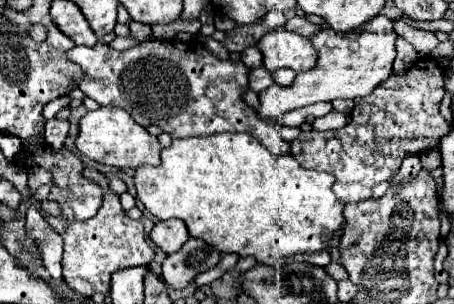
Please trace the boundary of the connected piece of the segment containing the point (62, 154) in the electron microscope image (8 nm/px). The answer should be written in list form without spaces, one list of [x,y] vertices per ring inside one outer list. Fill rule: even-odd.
[[[40,143],[40,145],[26,145],[22,147],[22,151],[18,153],[16,161],[22,161],[22,167],[30,169],[30,167],[48,167],[52,173],[54,173],[54,187],[48,195],[48,199],[60,203],[62,207],[62,215],[66,219],[72,219],[72,221],[84,221],[84,219],[90,219],[96,215],[100,203],[102,203],[102,189],[92,183],[92,181],[86,181],[82,177],[82,161],[80,157],[76,157],[74,153],[62,149],[58,153],[54,153],[46,143]]]

